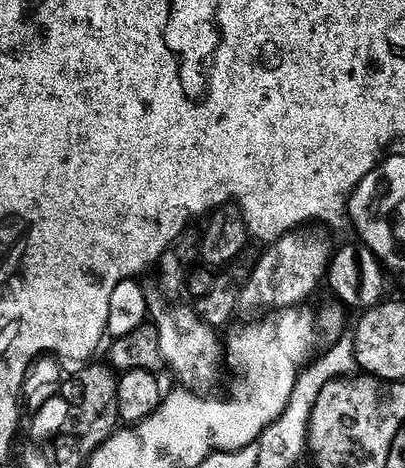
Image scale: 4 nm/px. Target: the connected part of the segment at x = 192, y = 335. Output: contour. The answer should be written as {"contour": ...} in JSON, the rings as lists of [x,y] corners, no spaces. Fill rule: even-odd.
{"contour":[[[158,291],[149,294],[149,316],[152,324],[158,330],[158,342],[162,364],[174,372],[179,386],[199,387],[198,385],[212,385],[218,379],[218,372],[224,369],[224,347],[217,337],[215,326],[203,321],[198,315],[197,308],[190,309],[183,303],[175,304],[175,309],[166,309],[168,301]]]}

